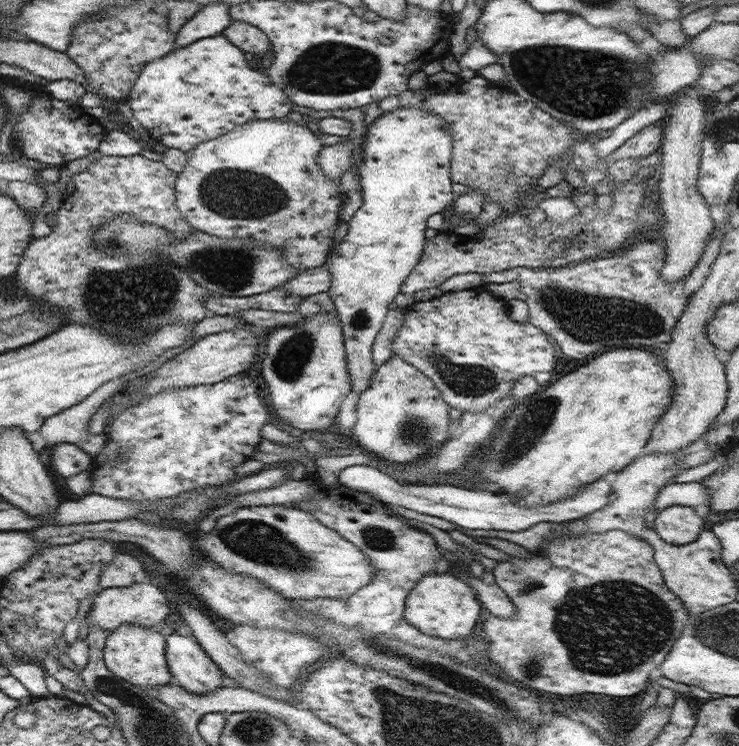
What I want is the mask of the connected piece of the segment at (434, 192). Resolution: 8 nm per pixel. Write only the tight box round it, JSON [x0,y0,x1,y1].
[326,107,455,393]

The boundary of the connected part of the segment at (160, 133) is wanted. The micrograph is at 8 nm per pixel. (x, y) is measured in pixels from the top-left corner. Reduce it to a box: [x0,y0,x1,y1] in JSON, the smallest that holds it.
[128,34,294,153]

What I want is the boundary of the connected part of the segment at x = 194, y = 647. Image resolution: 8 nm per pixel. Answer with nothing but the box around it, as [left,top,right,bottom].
[165,632,224,694]

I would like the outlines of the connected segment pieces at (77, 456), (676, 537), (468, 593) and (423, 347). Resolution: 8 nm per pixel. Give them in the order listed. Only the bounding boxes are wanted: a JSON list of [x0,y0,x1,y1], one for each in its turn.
[[52,444,93,479],[654,504,704,546],[403,569,481,640],[392,287,556,413]]

